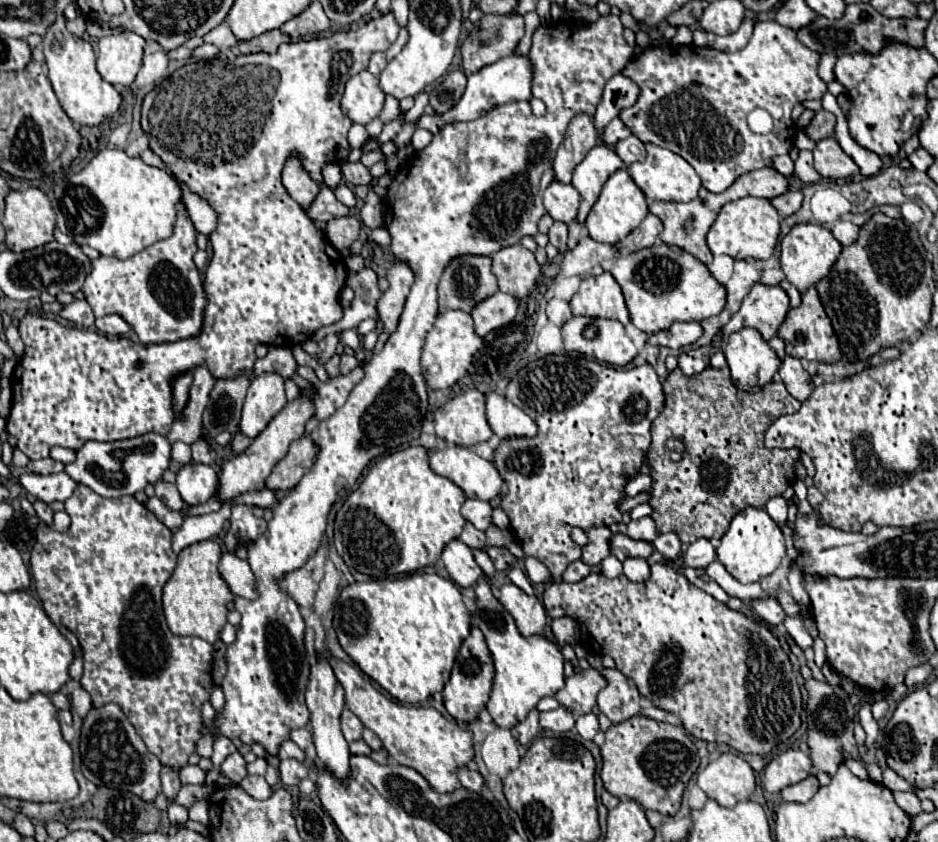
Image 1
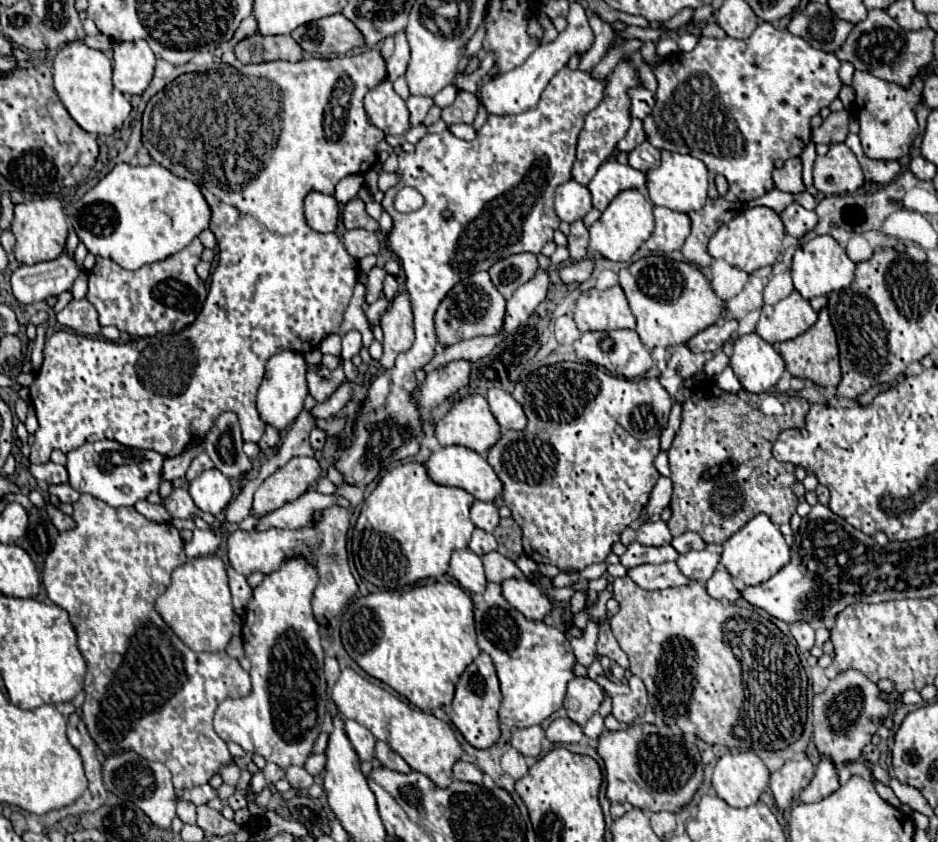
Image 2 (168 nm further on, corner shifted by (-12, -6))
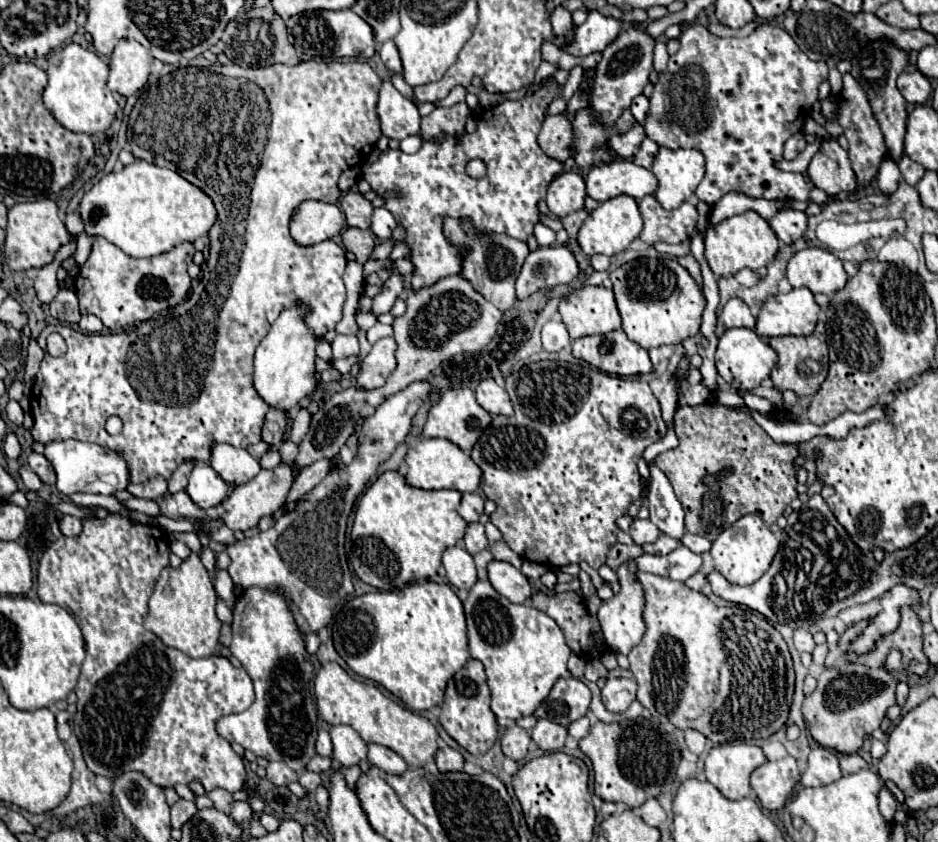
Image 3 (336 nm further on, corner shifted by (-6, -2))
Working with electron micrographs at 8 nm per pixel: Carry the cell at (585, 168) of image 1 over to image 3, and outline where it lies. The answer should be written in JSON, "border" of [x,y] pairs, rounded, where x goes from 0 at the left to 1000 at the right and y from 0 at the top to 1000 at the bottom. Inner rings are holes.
{"border":[[[674,191],[638,194],[625,208],[625,227],[638,241],[663,229],[684,236],[699,227],[699,210]]]}

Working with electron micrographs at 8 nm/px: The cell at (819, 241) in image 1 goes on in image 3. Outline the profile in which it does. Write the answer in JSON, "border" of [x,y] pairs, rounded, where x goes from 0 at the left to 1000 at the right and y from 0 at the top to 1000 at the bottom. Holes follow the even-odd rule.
{"border":[[[859,293],[840,310],[840,334],[844,341],[861,341],[866,348],[889,350],[904,334],[898,310],[883,296]]]}

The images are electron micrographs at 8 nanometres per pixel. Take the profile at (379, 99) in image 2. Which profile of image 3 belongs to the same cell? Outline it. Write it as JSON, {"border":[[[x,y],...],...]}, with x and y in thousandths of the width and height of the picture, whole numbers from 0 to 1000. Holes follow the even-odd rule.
{"border":[[[409,96],[405,103],[401,137],[405,141],[407,158],[414,165],[426,167],[435,160],[448,158],[446,127],[431,113],[426,113],[426,108],[416,96]]]}

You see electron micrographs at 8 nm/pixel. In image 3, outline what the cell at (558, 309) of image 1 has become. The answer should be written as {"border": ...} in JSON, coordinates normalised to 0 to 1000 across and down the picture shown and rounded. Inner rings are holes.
{"border":[[[584,381],[578,388],[578,410],[582,417],[597,417],[608,407],[606,391],[599,381]]]}

